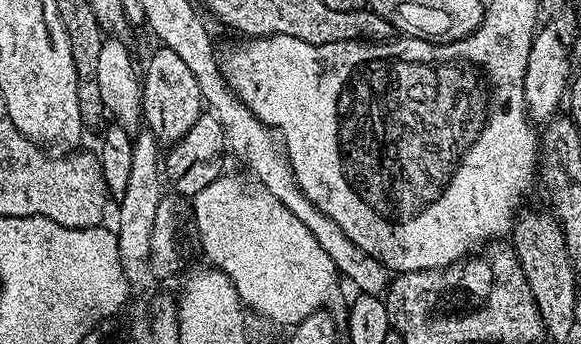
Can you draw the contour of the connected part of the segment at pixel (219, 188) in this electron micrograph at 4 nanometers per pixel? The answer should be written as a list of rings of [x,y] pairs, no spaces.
[[[228,174],[207,184],[207,188],[203,188],[203,192],[191,200],[197,238],[201,241],[202,252],[210,258],[206,259],[231,279],[242,303],[250,311],[258,310],[263,317],[281,326],[294,328],[312,313],[326,308],[332,308],[331,313],[337,320],[344,319],[346,307],[333,307],[341,298],[342,283],[331,256],[319,248],[319,240],[315,240],[315,236],[303,228],[302,222],[296,216],[291,216],[291,212],[287,212],[287,208],[283,208],[283,204],[279,204],[279,200],[275,200],[275,196],[271,196],[271,192],[267,192],[264,186],[253,180],[244,182]]]

